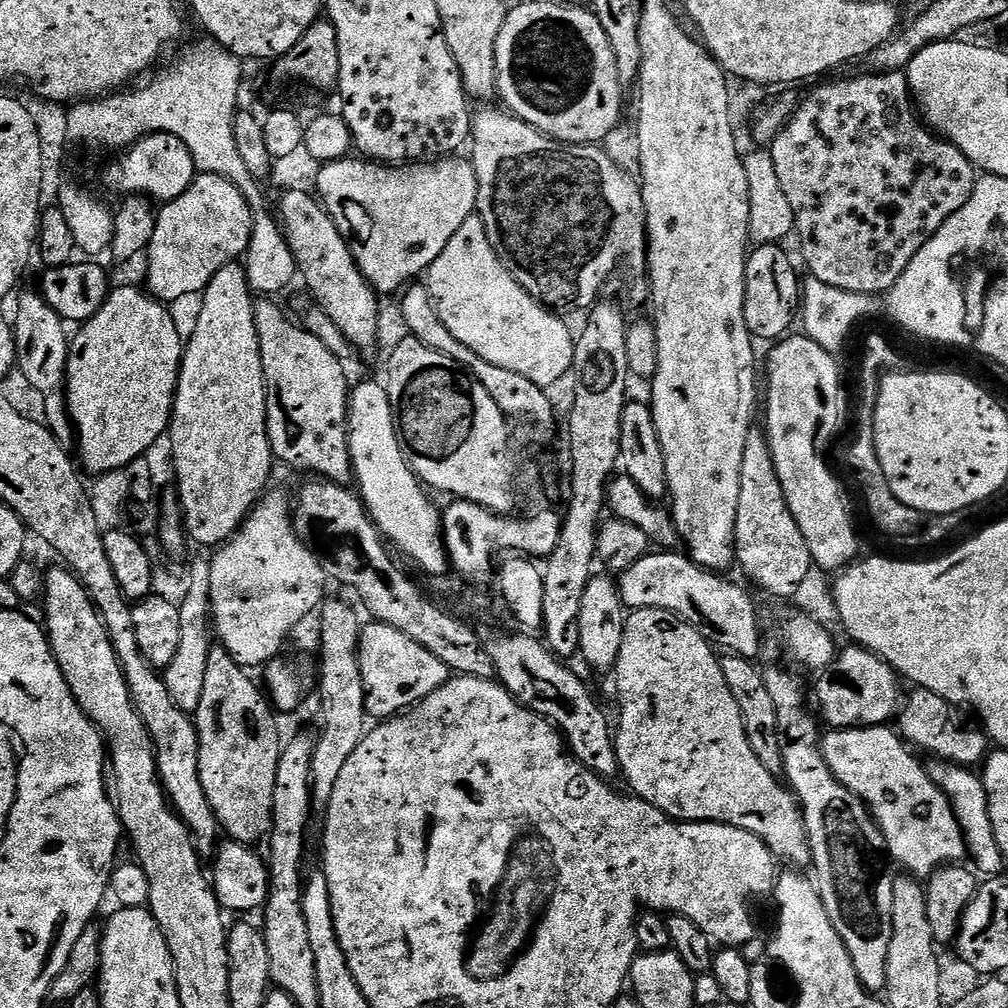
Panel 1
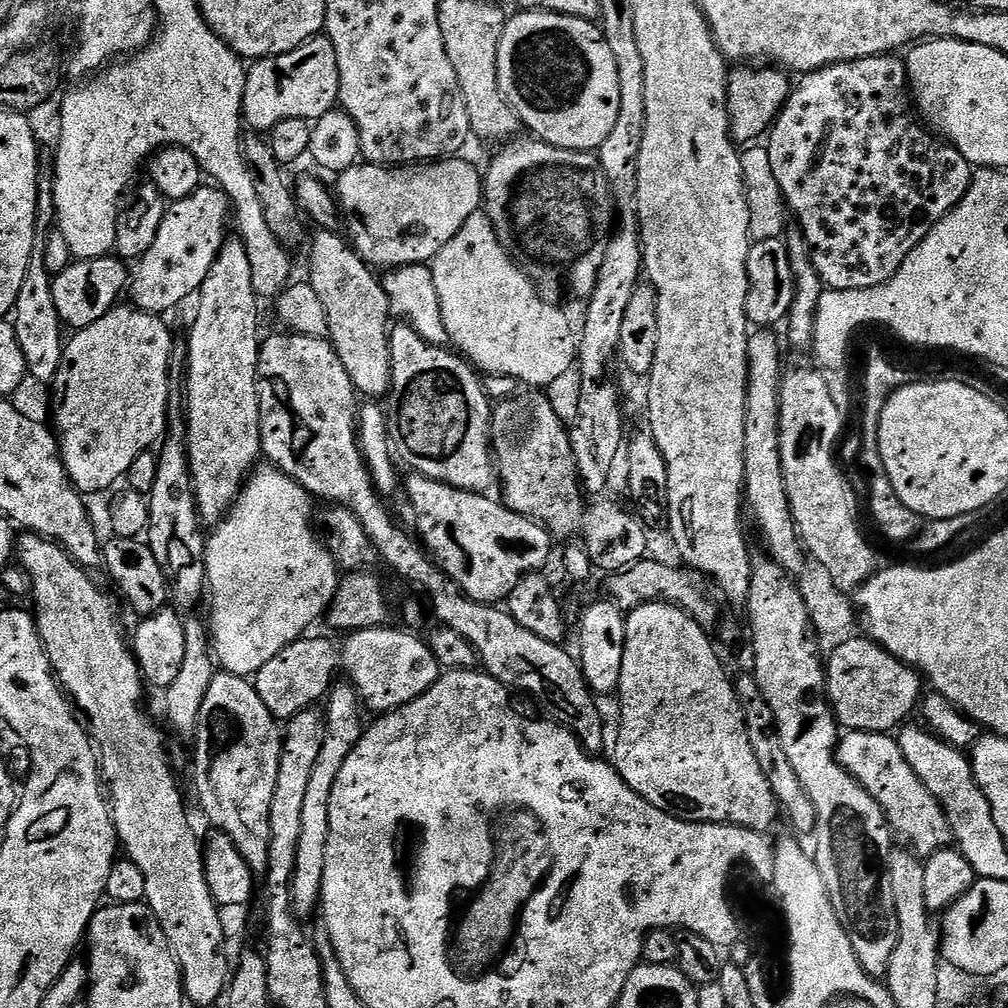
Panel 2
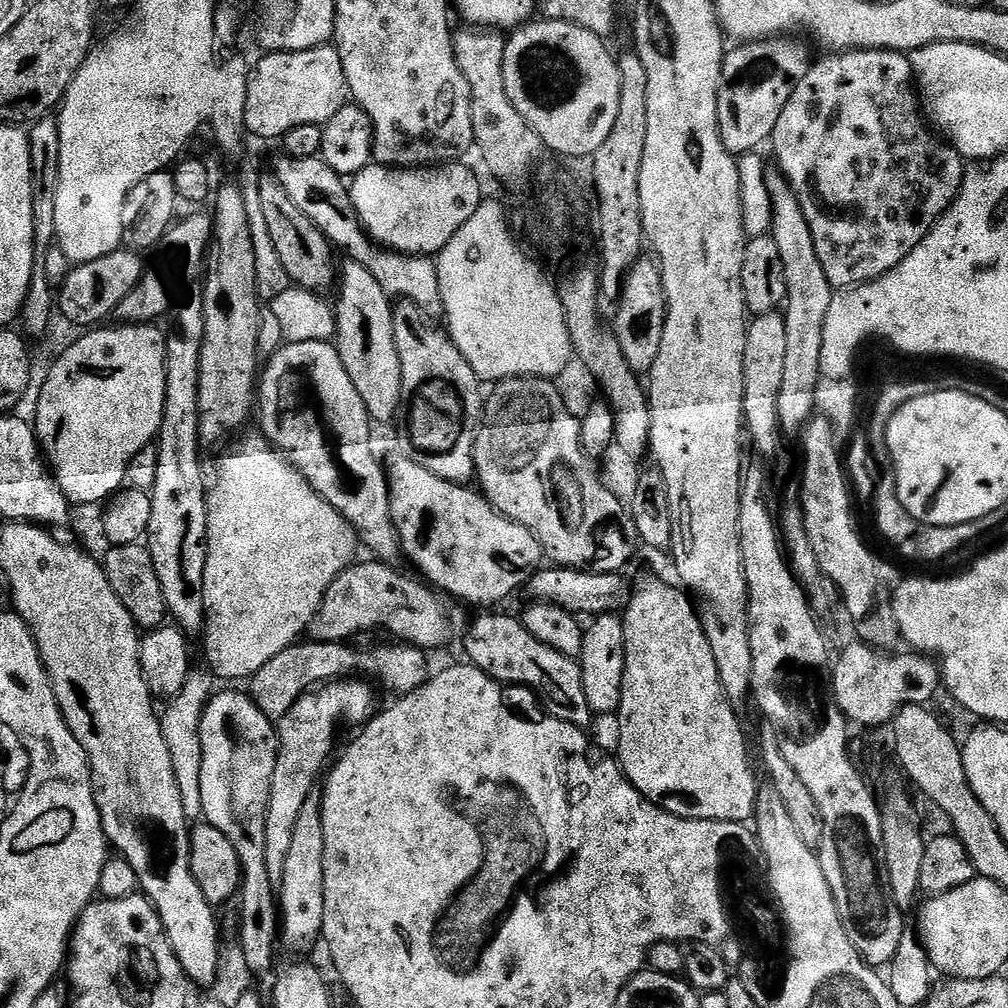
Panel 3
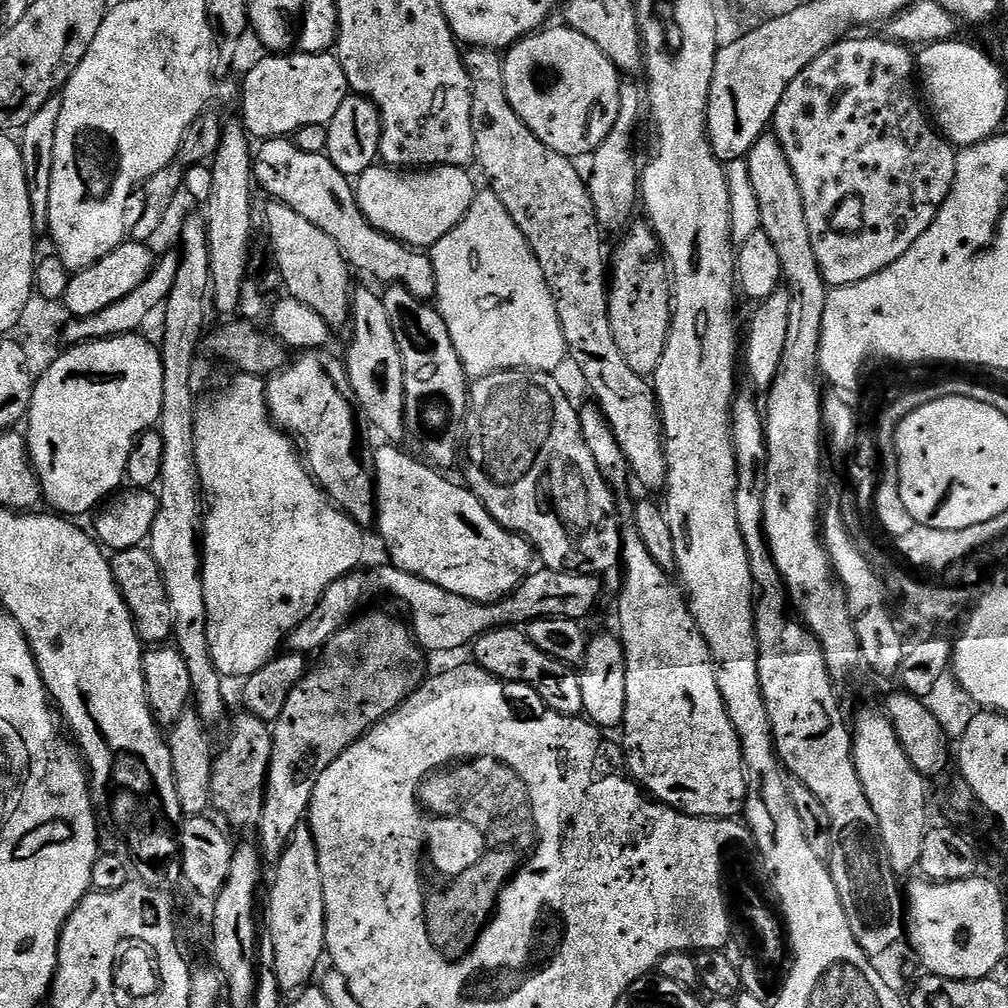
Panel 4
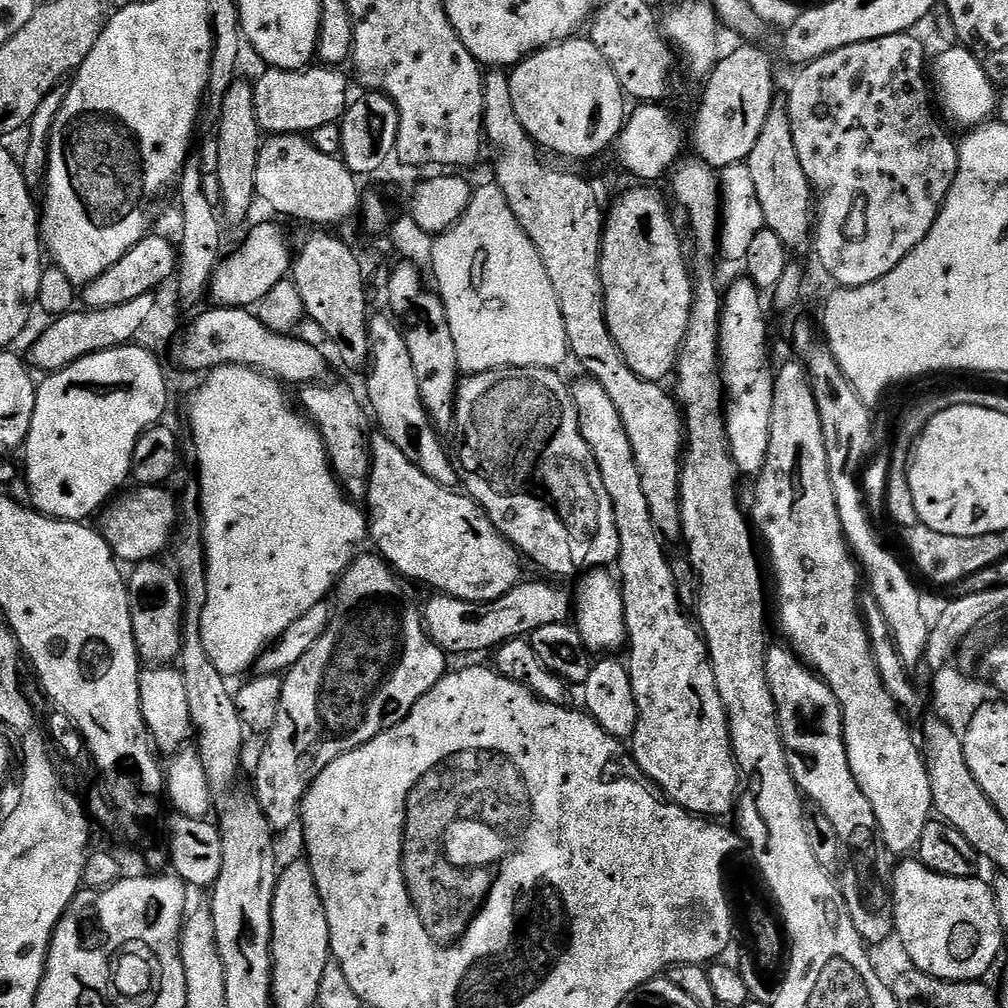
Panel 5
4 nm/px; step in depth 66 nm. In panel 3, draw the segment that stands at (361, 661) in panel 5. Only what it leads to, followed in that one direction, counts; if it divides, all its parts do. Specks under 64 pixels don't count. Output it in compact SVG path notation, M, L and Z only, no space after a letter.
M337 678L313 691L305 692L278 722L278 766L274 766L274 782L266 814L266 874L270 874L270 882L277 886L282 882L282 870L286 870L286 857L290 851L298 813L302 811L308 795L317 787L329 763L332 747L336 744L336 731L340 724L363 725L377 711L373 685L363 679L356 679L360 678Z

